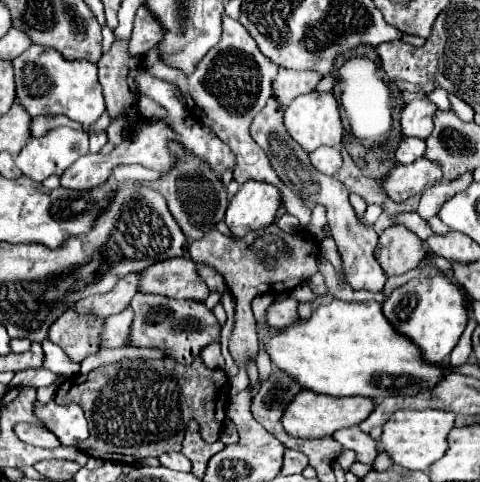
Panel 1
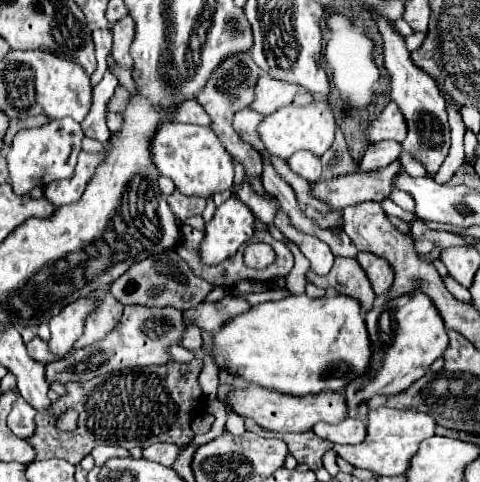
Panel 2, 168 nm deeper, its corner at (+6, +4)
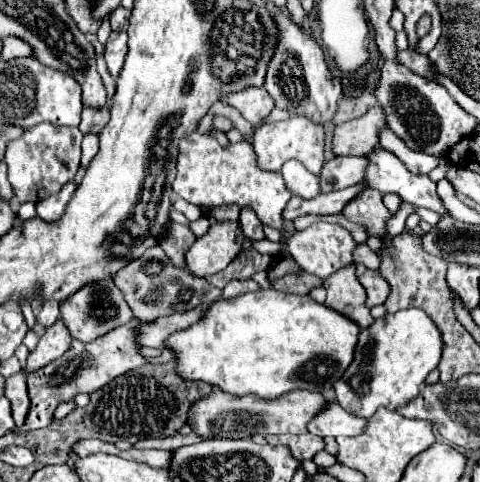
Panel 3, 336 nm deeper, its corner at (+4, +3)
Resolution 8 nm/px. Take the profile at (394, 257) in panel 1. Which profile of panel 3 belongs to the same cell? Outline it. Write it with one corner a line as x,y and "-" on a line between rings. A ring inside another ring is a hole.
356,265
356,277
366,289
366,307
372,309
374,305
382,305
390,293
390,285
380,277
378,271
370,271
364,265

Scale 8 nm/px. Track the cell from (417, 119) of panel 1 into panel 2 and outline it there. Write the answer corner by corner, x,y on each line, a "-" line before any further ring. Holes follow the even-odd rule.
394,100
368,126
366,134
370,136
372,142
380,142
380,140
402,142
406,138
406,118
402,118
402,112
398,110
398,104
394,104

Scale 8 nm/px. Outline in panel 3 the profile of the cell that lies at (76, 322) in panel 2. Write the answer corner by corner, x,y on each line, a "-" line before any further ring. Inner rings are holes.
56,321
52,327
48,327
46,333
40,337
38,347
28,355
28,363
26,363
28,373
38,371
38,369
46,367
48,363
52,363
54,359
62,357
68,351
70,341
72,341
72,337
70,337
70,331
64,325
64,321

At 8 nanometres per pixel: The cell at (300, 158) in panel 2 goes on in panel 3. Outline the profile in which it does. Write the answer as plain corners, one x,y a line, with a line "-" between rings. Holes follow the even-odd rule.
288,161
284,163
284,167
280,169
284,183
288,187
288,191
300,199
312,199
320,193
320,185
318,185
318,177
312,175
300,161

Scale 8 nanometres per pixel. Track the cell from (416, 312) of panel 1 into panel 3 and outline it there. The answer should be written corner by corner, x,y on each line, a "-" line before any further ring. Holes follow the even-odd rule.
402,309
382,319
358,335
354,361
334,383
336,401
350,413
370,419
378,407
390,411
412,401
424,385
428,373
436,369
442,353
442,337
434,321
422,309

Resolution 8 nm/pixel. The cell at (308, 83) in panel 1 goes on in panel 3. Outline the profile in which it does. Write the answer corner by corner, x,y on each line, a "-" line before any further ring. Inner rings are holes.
248,87
244,91
232,93
226,97
226,105
238,109
242,113
242,117
252,125
260,123
274,109
272,97
268,95
268,91
264,87
260,87
260,89

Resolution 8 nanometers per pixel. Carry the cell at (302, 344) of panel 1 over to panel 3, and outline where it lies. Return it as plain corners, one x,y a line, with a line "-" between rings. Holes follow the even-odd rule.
258,289
240,297
216,299
206,309
202,319
192,323
188,329
170,335
164,341
164,347
174,353
176,373
182,379
204,381
236,397
252,393
264,399
276,399
294,389
330,391
334,381
340,379
340,375
352,363
358,333
360,329
356,327
356,323
328,309
326,305
316,303
308,295
282,293
276,289

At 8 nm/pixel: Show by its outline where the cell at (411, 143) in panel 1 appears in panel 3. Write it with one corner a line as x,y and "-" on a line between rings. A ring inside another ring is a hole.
334,157
326,161
320,173
320,191
330,193
358,185
364,179
366,165
366,157

